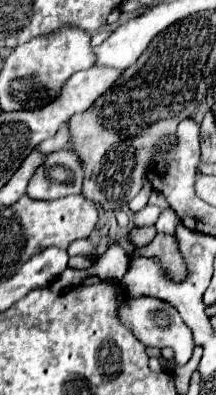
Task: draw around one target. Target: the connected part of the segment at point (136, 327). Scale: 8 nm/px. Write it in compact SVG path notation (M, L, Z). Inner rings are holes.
M140 297L140 299L130 299L126 303L122 303L122 307L118 309L120 321L124 323L126 329L130 329L146 347L172 347L174 349L174 361L176 367L184 367L192 355L194 349L194 339L192 333L188 329L188 325L180 319L178 311L160 299L152 299L152 297Z

